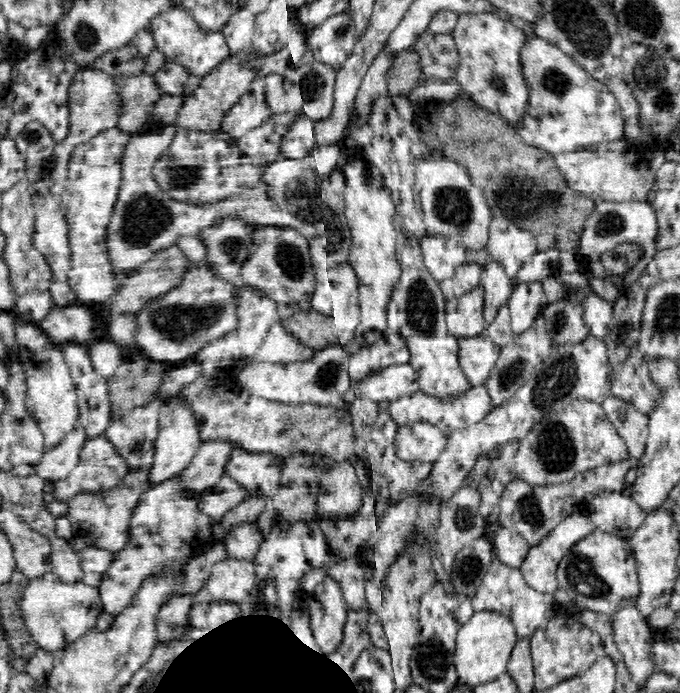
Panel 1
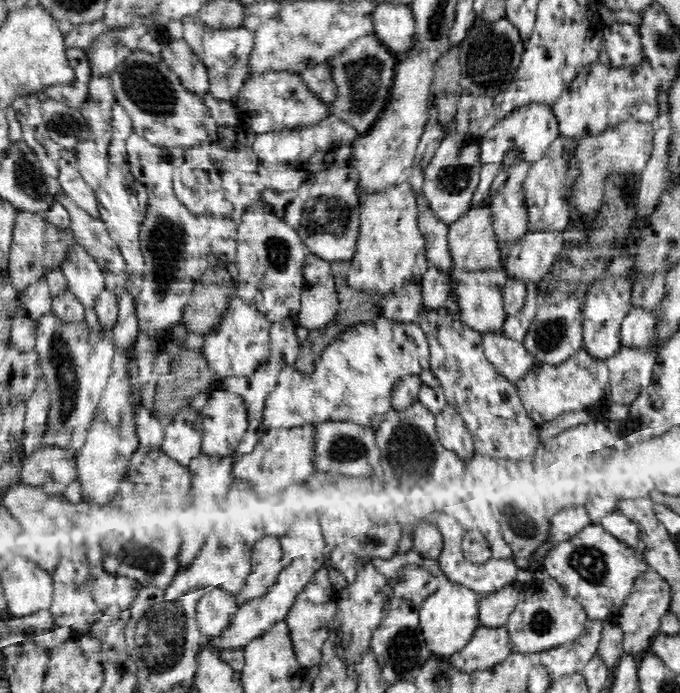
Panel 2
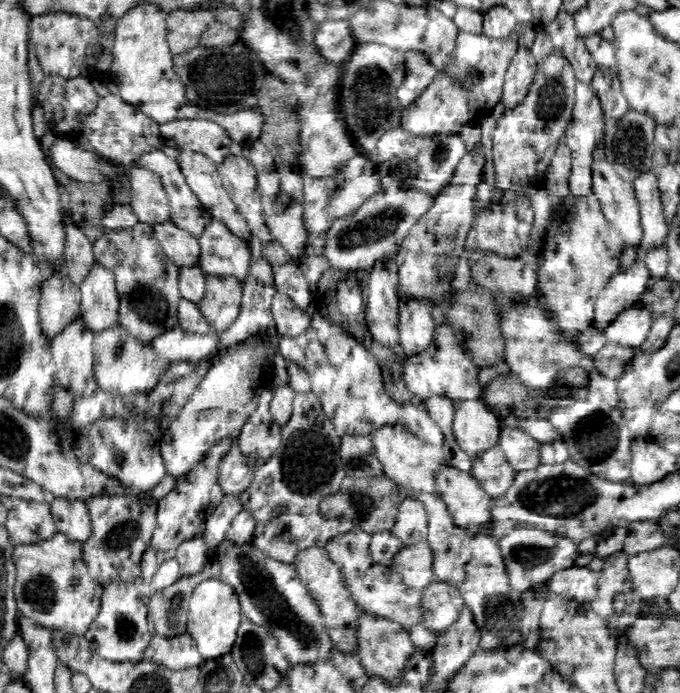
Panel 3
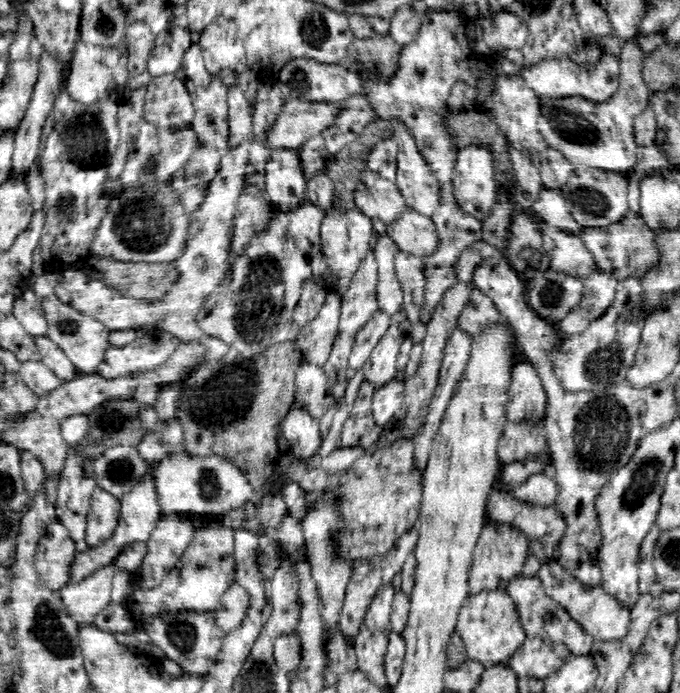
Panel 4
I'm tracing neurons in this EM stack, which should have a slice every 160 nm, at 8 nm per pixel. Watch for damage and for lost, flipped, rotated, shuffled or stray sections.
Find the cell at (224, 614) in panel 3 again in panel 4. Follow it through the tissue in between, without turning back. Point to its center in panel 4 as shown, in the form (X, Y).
(487, 623)

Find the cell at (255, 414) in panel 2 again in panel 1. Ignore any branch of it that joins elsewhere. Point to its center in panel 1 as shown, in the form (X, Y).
(222, 360)

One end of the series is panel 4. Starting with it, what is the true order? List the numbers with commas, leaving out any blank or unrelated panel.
4, 1, 2, 3

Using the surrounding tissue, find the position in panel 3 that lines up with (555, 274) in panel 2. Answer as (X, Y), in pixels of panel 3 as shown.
(152, 256)

